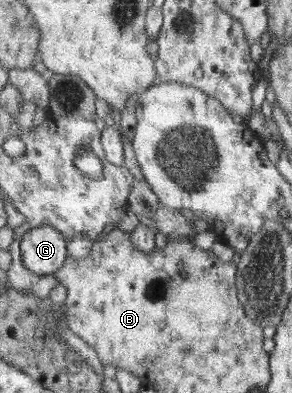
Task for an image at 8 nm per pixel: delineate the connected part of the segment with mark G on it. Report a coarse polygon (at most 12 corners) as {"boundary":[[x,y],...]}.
{"boundary":[[53,226],[21,237],[22,260],[39,276],[55,275],[68,239]]}

